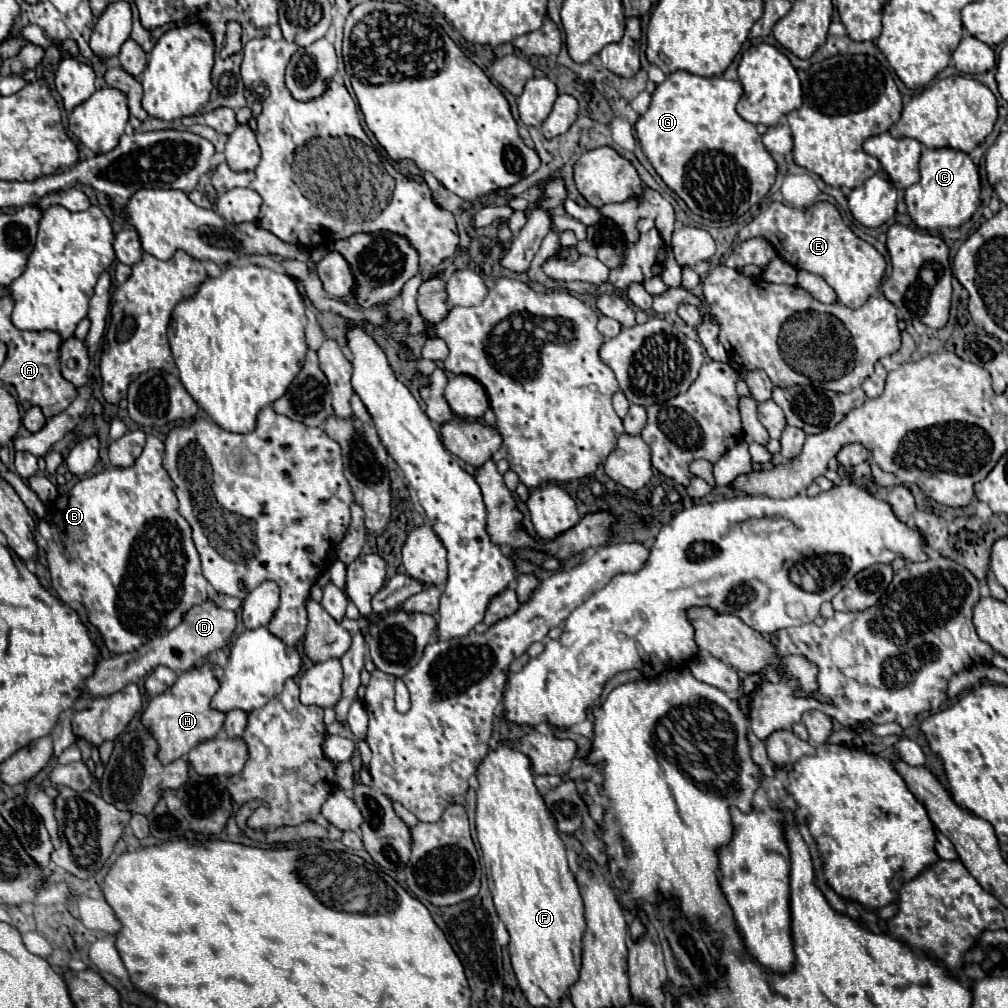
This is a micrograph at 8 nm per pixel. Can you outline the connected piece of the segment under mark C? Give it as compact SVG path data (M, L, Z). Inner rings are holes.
M924 148L920 158L920 182L906 190L910 218L924 230L956 228L972 218L980 206L980 176L972 158L962 150Z

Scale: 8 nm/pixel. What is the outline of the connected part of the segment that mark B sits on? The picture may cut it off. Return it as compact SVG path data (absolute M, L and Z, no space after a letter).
M148 434L142 454L136 458L136 462L130 468L102 470L94 476L78 480L56 502L48 504L48 512L50 512L48 518L38 518L38 532L46 540L46 558L48 558L48 566L52 566L52 582L54 582L54 588L56 588L56 595L61 601L62 594L80 594L80 602L86 606L86 610L90 614L90 622L102 632L104 642L106 642L110 652L132 652L132 650L140 648L148 640L148 630L152 630L152 636L162 634L164 632L164 620L178 620L178 624L180 624L184 612L188 612L192 606L208 600L208 580L204 578L204 574L200 570L200 558L198 558L198 552L196 552L192 536L190 536L192 530L188 528L188 522L176 512L174 486L172 486L170 476L162 468L162 452L164 452L162 440Z

